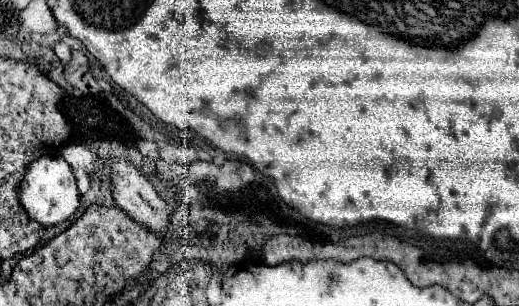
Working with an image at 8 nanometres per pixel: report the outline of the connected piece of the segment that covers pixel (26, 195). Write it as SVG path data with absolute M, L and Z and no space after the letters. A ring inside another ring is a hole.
M61 155L41 157L41 159L31 161L19 185L19 193L21 193L21 207L27 211L27 215L45 227L67 221L79 207L79 191L75 185L73 171Z

